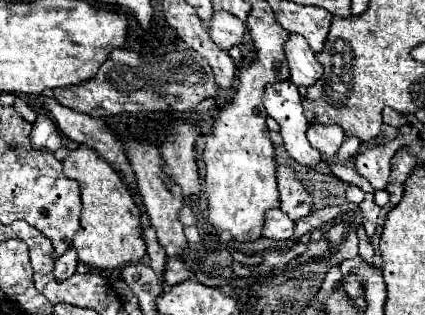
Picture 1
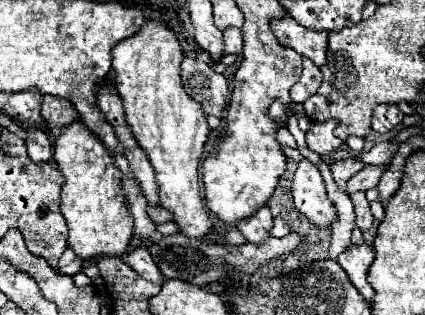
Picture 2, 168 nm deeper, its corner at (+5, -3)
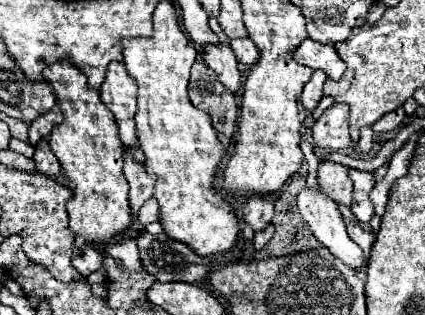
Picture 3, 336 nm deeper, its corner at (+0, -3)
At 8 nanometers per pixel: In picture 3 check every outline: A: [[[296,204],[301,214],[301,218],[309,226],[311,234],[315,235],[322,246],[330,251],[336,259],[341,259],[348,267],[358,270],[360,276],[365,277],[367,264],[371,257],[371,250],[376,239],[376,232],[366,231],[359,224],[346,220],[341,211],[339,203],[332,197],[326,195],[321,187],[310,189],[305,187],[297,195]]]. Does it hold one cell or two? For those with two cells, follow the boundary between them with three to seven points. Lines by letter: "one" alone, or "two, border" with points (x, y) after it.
A: two, border (346, 220), (344, 222), (348, 236), (362, 251), (362, 264), (358, 269)

